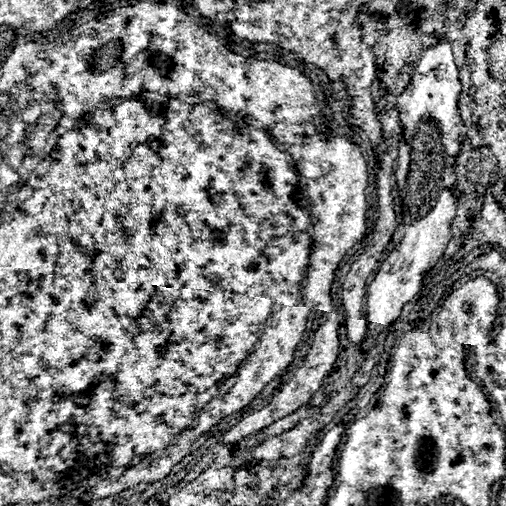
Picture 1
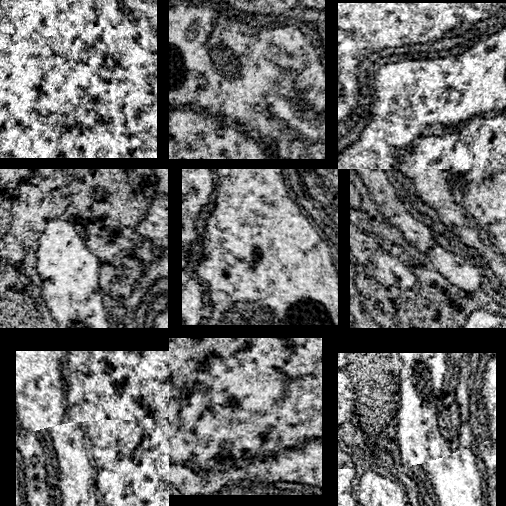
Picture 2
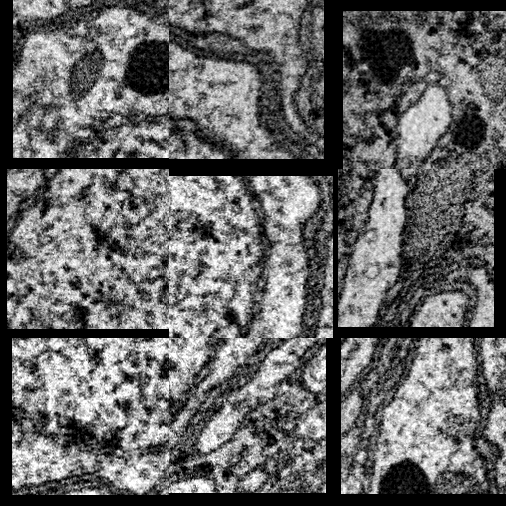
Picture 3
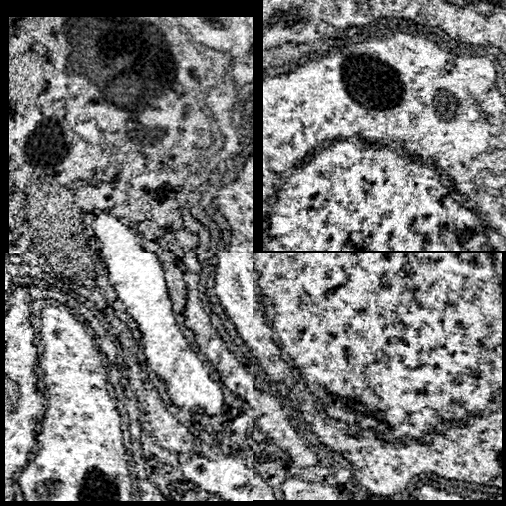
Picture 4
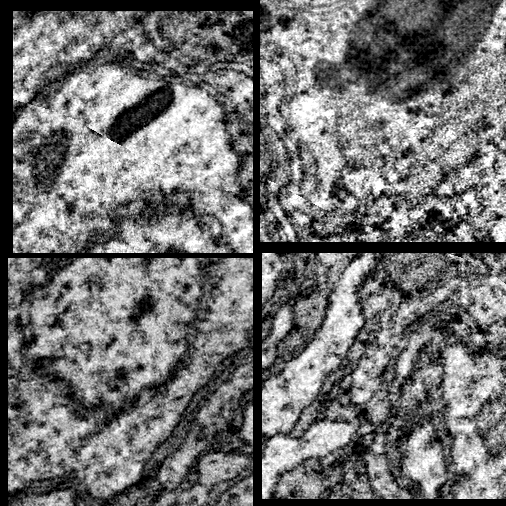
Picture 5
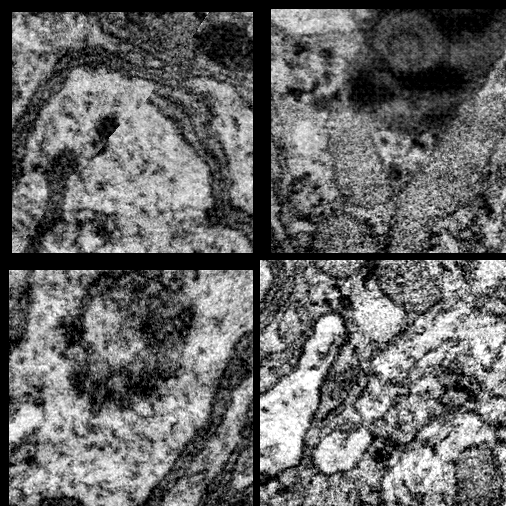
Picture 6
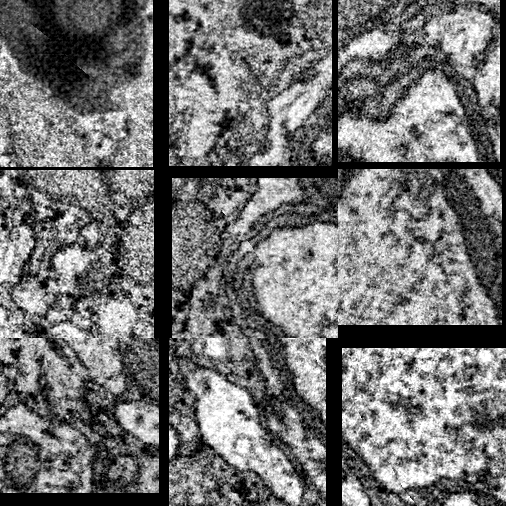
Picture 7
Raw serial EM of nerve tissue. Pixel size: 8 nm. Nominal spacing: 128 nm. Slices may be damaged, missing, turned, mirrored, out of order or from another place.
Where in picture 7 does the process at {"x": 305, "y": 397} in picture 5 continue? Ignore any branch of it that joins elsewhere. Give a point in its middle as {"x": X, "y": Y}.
{"x": 230, "y": 422}

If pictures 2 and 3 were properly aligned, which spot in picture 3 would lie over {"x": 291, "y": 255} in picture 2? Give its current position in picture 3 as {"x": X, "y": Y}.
{"x": 416, "y": 426}

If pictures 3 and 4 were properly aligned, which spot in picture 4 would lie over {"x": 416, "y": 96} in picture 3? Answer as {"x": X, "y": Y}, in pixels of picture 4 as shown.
{"x": 98, "y": 102}

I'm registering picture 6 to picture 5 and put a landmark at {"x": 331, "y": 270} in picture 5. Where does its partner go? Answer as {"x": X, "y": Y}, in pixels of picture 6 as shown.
{"x": 329, "y": 288}

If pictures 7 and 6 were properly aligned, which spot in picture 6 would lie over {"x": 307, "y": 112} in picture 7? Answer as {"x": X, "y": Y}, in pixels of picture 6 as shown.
{"x": 198, "y": 146}

